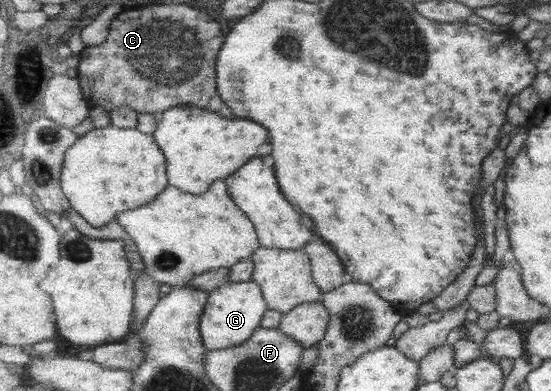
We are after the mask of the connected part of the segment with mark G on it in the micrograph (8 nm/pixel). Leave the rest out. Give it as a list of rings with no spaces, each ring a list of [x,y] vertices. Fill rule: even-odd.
[[[254,280],[248,282],[228,282],[209,294],[207,308],[201,318],[200,336],[204,348],[210,350],[230,349],[248,341],[267,313],[269,306],[262,287]]]

